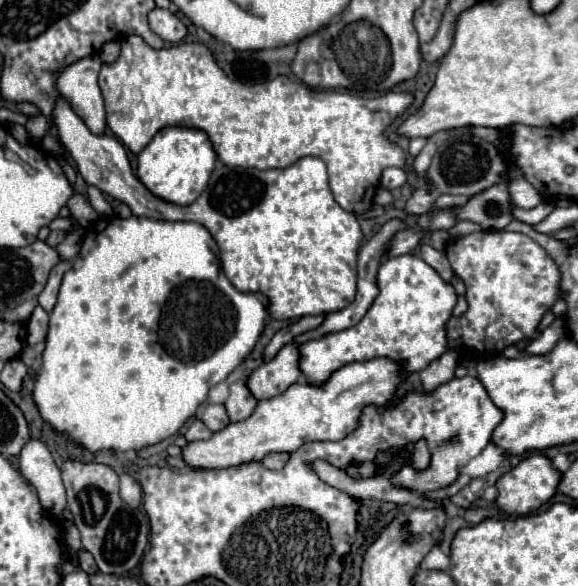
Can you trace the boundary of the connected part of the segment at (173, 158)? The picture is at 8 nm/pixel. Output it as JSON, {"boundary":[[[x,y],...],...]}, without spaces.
{"boundary":[[[164,127],[154,139],[138,153],[138,179],[164,201],[176,205],[190,205],[208,185],[216,165],[216,151],[210,137],[202,129],[192,127]]]}

